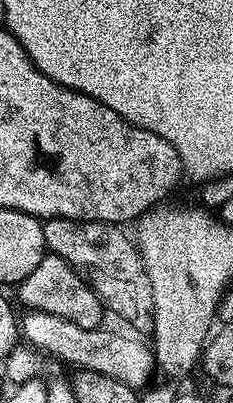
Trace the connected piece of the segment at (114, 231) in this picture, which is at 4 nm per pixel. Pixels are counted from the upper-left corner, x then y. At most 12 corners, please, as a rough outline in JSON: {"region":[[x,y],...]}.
{"region":[[108,221],[44,223],[46,250],[136,334],[154,325],[134,240]]}

